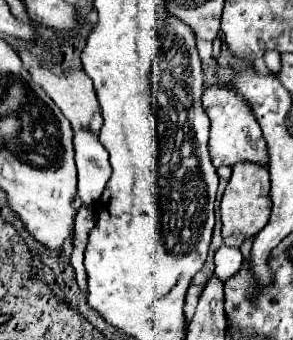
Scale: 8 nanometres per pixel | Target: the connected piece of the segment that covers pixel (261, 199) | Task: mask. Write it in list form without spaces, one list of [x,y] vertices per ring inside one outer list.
[[[260,163],[232,165],[232,177],[228,181],[228,187],[226,187],[222,203],[220,203],[224,243],[232,245],[232,247],[240,247],[244,239],[256,235],[256,231],[260,231],[260,227],[264,227],[268,223],[270,213],[272,213],[270,175],[268,175],[266,165],[260,165]]]

